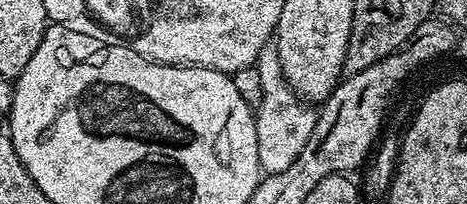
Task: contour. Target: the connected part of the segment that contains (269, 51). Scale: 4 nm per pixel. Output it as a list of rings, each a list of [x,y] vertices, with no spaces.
[[[273,44],[265,45],[260,51],[256,68],[260,71],[262,101],[256,107],[254,126],[258,144],[258,167],[263,174],[288,171],[296,163],[296,155],[312,139],[312,131],[318,122],[318,113],[294,92],[282,70],[280,55]]]

